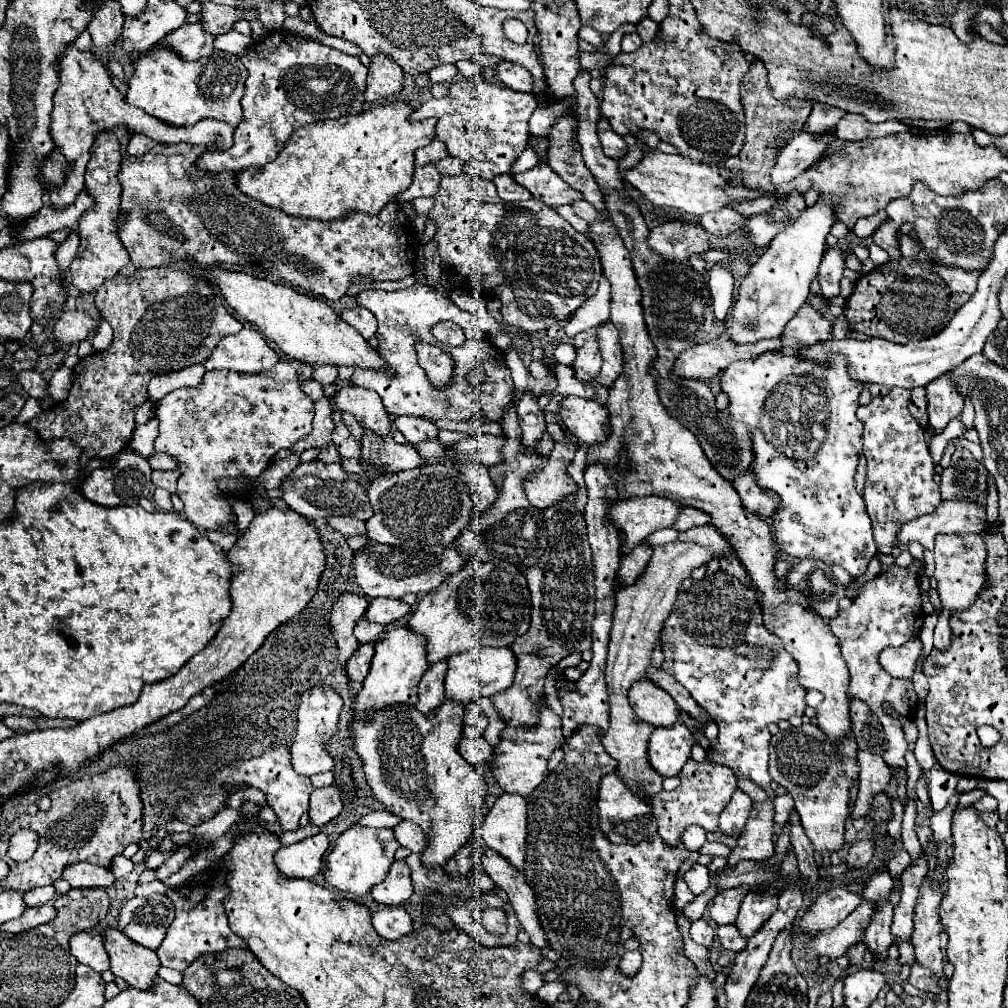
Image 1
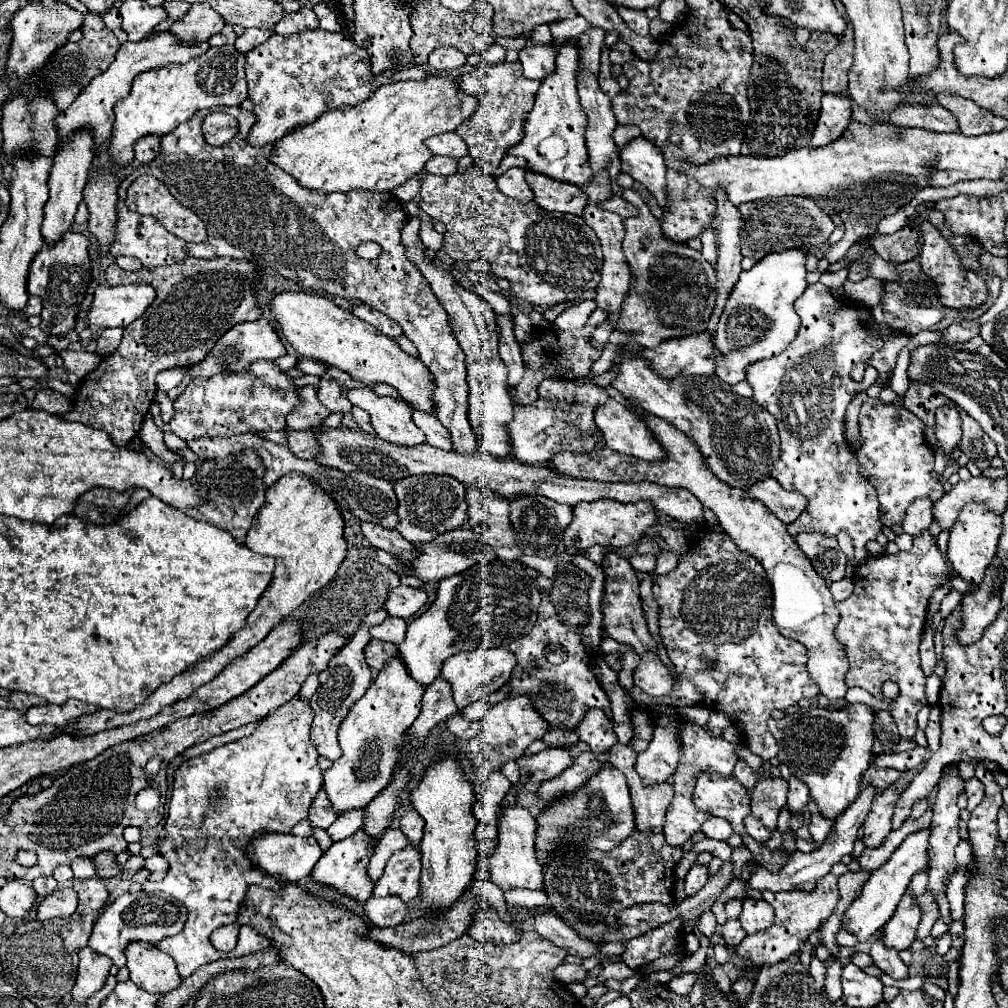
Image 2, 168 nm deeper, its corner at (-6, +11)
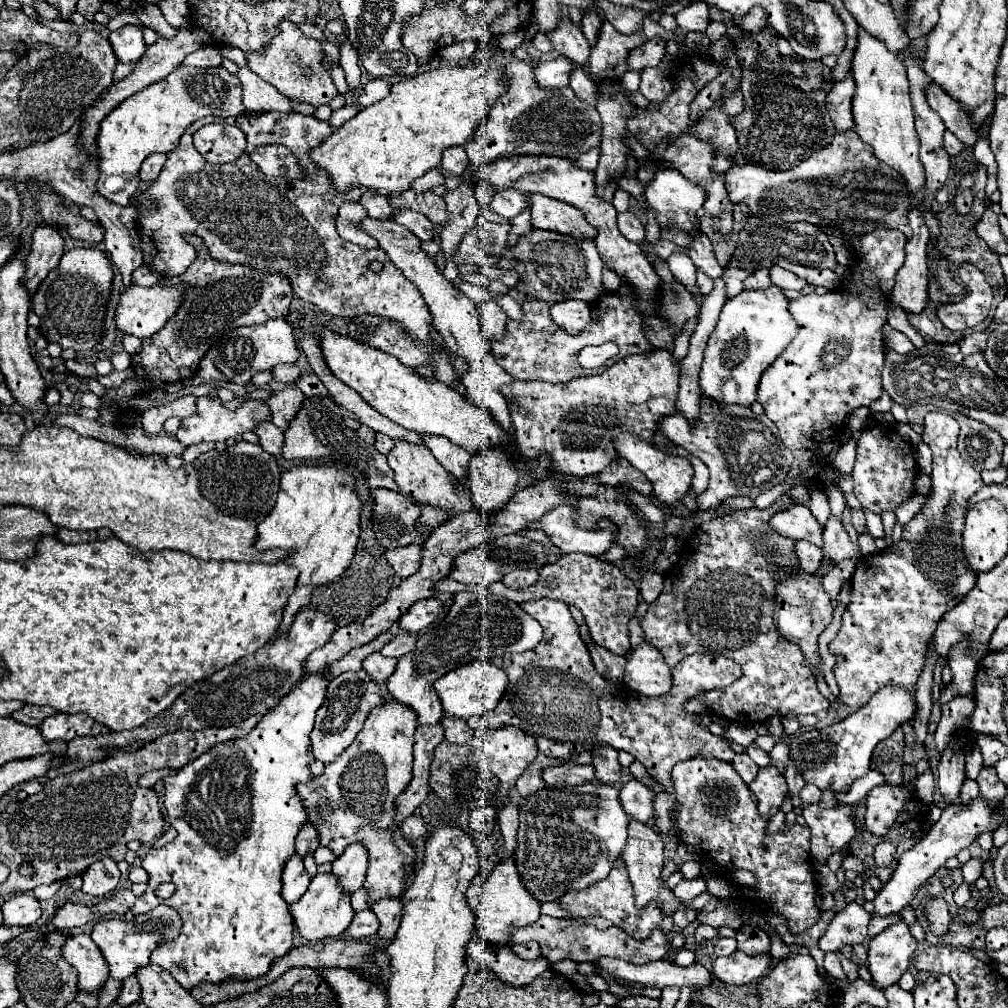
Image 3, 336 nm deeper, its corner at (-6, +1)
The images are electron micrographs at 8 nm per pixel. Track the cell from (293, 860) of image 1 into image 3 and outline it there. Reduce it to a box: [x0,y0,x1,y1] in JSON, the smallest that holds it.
[281,854,311,904]

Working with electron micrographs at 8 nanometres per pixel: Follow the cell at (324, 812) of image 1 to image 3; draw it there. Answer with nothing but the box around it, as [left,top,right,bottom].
[295,824,319,858]

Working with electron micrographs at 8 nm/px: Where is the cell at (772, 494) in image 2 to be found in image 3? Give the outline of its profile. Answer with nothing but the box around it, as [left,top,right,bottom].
[771,506,823,548]

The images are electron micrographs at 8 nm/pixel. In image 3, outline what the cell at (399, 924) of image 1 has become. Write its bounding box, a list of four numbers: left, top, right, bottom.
[347,910,379,940]

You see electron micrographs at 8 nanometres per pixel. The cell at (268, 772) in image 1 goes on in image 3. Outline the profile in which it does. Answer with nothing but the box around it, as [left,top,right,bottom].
[133,668,329,990]

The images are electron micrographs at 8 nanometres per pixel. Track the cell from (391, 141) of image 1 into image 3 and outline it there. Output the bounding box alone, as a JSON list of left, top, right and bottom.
[311,62,509,194]

